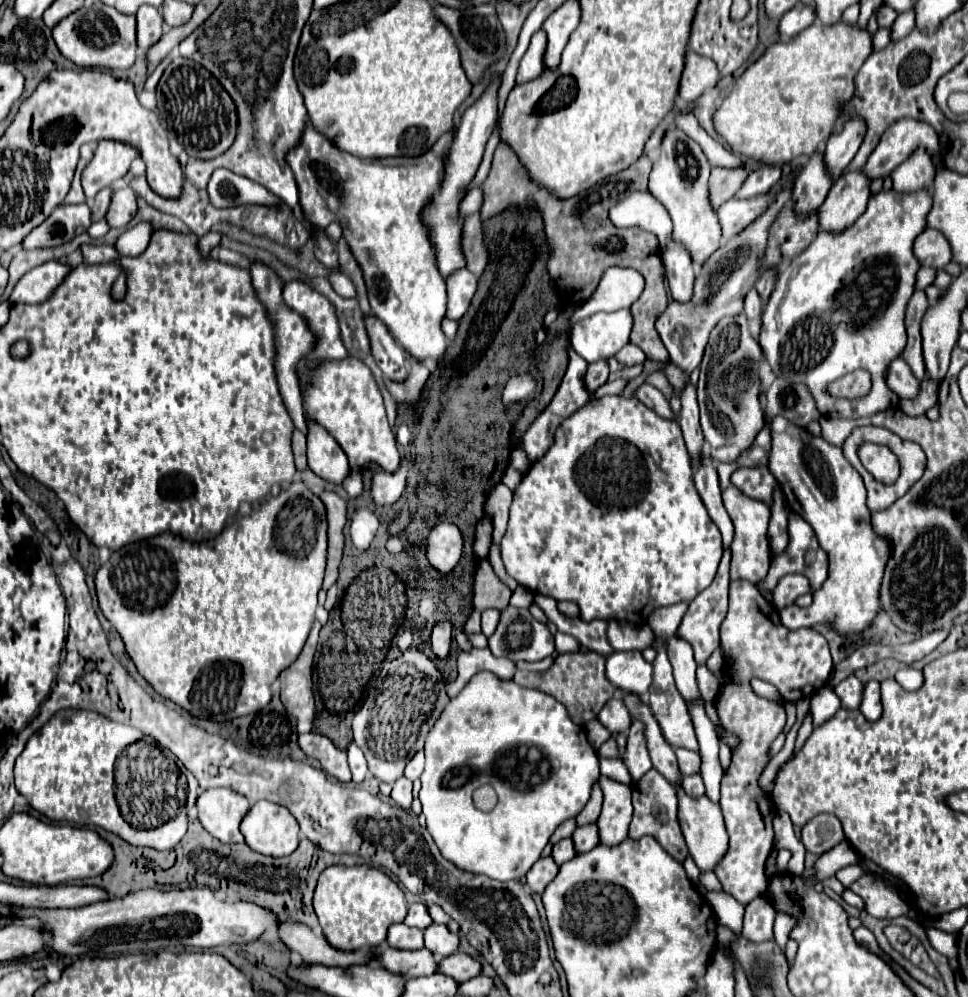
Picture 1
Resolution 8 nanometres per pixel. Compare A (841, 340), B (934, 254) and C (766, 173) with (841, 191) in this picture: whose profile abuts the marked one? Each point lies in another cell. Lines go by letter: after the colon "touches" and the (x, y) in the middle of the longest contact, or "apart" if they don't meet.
A: touches (849, 225)
B: apart
C: apart

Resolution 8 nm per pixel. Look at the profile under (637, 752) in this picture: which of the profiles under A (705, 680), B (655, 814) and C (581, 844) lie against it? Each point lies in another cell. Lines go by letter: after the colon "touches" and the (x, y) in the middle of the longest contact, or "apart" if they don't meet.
A: apart
B: touches (642, 776)
C: apart

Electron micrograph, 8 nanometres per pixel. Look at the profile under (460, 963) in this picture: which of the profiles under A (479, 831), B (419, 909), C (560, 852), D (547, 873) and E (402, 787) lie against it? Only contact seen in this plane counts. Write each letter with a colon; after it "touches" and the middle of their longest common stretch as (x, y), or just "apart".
A: apart
B: apart
C: apart
D: apart
E: apart

